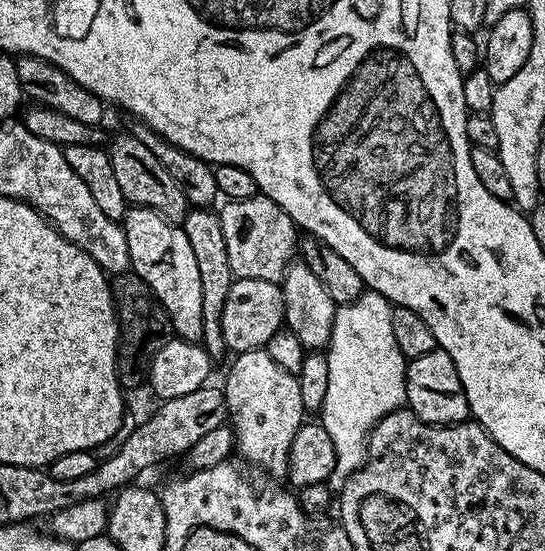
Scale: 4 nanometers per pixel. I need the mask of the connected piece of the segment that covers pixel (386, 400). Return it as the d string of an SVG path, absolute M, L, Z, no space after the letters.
M365 290L353 302L336 307L333 334L325 355L329 366L329 386L326 387L325 400L321 409L321 423L329 432L336 451L336 466L329 479L332 489L342 489L350 476L367 459L367 437L375 428L375 423L385 414L395 412L407 402L407 366L397 342L393 338L393 318L390 300L380 292Z

